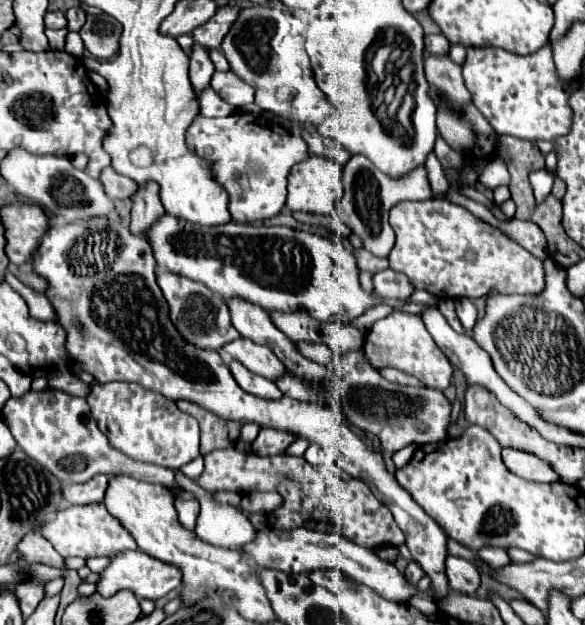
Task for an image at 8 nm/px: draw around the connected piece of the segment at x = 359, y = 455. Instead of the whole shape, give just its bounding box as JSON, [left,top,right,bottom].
[31,215,449,601]

